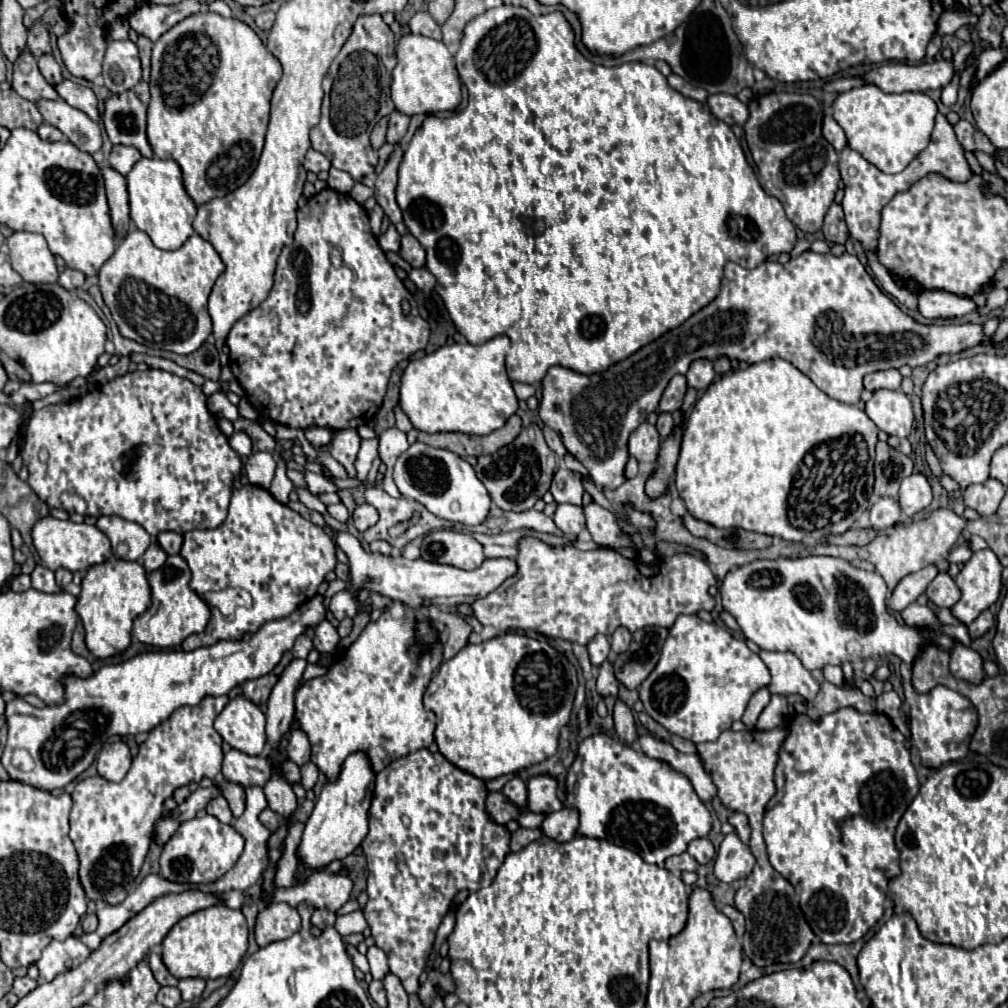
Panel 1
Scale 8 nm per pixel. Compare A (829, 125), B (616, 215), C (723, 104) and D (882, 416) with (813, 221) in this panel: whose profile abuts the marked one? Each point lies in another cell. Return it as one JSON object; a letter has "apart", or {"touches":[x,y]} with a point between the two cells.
{"A":{"touches":[825,137]},"B":{"touches":[777,200]},"C":{"touches":[748,114]},"D":"apart"}

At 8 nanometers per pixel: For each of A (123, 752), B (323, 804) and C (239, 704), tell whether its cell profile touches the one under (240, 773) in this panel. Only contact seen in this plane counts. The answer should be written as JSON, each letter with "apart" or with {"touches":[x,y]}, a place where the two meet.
{"A":"apart","B":"apart","C":{"touches":[245,752]}}

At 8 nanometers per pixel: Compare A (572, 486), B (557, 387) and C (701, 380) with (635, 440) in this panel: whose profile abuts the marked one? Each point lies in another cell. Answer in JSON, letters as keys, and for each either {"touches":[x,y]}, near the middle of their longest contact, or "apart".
{"A":"apart","B":{"touches":[629,435]},"C":"apart"}

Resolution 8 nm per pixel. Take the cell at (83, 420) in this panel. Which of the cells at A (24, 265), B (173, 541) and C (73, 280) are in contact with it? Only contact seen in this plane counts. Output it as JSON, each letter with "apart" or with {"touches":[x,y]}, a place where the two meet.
{"A":"apart","B":{"touches":[168,530]},"C":"apart"}

